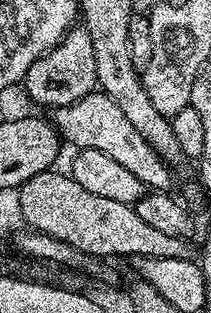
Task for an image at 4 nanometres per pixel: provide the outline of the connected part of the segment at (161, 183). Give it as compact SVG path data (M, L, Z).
M93 93L82 97L76 103L55 108L50 119L65 144L73 143L73 148L76 149L98 149L98 153L106 153L106 157L130 169L130 173L134 173L134 177L138 177L145 188L153 191L168 191L171 188L172 175L168 172L171 171L169 164L165 163L147 144L141 133L130 125L129 119L108 95Z

